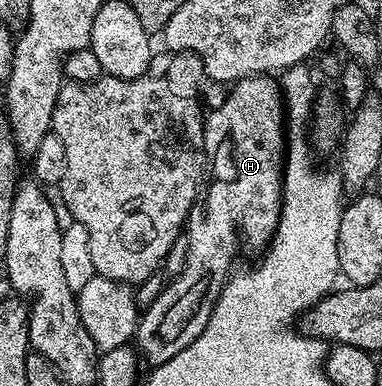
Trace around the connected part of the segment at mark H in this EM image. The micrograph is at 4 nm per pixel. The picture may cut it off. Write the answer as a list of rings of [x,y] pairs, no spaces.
[[[258,75],[256,77],[243,77],[229,89],[229,98],[223,103],[223,107],[212,110],[205,117],[205,160],[207,162],[208,178],[207,184],[204,186],[203,192],[198,196],[197,202],[191,207],[187,228],[184,230],[183,236],[187,239],[187,263],[183,263],[183,271],[178,277],[172,278],[168,283],[169,286],[150,303],[144,306],[143,312],[137,318],[137,332],[135,334],[135,348],[142,358],[145,357],[150,361],[150,366],[156,367],[167,363],[167,359],[171,359],[175,355],[179,355],[179,351],[183,351],[183,347],[187,347],[191,343],[195,343],[195,339],[199,339],[199,335],[203,335],[203,327],[207,327],[207,323],[211,319],[211,311],[215,307],[215,303],[219,299],[221,289],[231,276],[231,270],[234,268],[233,256],[237,253],[237,248],[241,245],[241,233],[249,241],[268,242],[272,238],[273,233],[277,230],[277,219],[281,216],[281,186],[283,184],[283,158],[287,153],[287,114],[285,112],[285,103],[280,84],[272,76]]]

